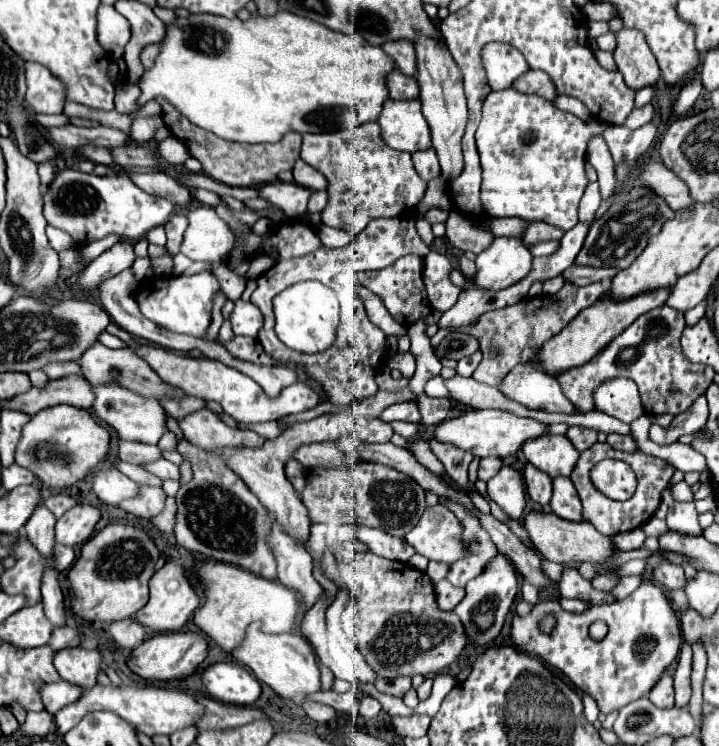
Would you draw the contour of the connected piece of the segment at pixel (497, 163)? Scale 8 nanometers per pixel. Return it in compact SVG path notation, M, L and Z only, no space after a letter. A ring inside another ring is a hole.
M515 89L491 91L483 103L483 119L475 133L483 167L483 211L489 217L543 221L561 231L575 227L579 223L579 199L587 187L587 143L603 135L605 129L607 125L581 121L539 95L527 95Z

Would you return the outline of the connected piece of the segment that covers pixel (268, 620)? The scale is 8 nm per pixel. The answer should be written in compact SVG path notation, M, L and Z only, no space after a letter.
M197 561L193 573L205 587L205 603L195 611L193 623L223 651L229 653L243 641L251 621L261 621L265 633L291 633L297 627L301 601L293 589L229 563Z

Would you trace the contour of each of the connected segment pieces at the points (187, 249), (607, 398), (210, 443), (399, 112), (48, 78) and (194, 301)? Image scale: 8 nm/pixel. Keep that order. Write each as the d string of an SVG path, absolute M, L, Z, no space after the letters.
M197 207L189 211L189 227L181 245L181 253L193 261L221 263L235 245L235 235L229 225L215 213L213 207Z
M615 377L599 385L593 391L593 405L597 411L603 411L625 423L631 423L643 415L637 385L627 377Z
M201 409L193 415L187 415L179 421L189 443L205 449L205 451L219 451L225 447L259 447L265 443L265 437L257 435L255 431L231 429L227 427L213 411Z
M387 101L379 115L383 139L389 147L415 153L431 147L429 125L421 113L419 101Z
M25 63L25 77L27 77L27 95L25 105L33 113L59 113L63 107L65 87L63 83L53 77L43 65L39 63Z
M197 273L191 277L159 277L153 283L147 283L137 293L137 303L141 313L155 321L157 325L167 327L173 333L189 333L193 337L205 337L211 323L213 295L219 291L219 283L213 273Z

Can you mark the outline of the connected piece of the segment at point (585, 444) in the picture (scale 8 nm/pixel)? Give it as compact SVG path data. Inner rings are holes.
M571 427L567 431L569 441L575 445L577 451L585 451L597 443L597 433L593 429L583 429L583 427Z

